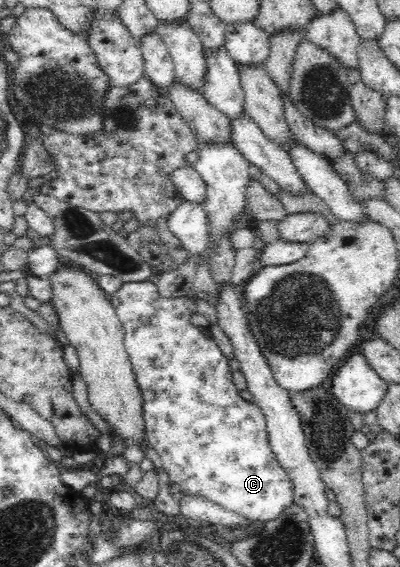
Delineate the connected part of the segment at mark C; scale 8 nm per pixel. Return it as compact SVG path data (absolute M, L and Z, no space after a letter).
M135 281L123 283L119 290L109 296L109 299L115 307L117 316L124 328L124 347L129 353L129 360L133 371L135 371L139 391L143 395L143 423L145 423L147 441L149 441L149 446L155 448L158 452L162 460L162 467L169 475L170 482L178 484L183 494L203 496L212 503L218 504L221 508L244 516L250 521L261 520L261 522L267 522L267 520L275 520L283 510L287 510L294 503L294 488L290 476L279 464L275 453L271 450L265 415L255 404L243 400L239 395L239 390L233 383L233 371L229 367L229 359L223 355L209 330L195 327L189 323L189 318L197 313L197 298L187 298L185 295L177 298L165 298L159 295L157 285L153 281Z

